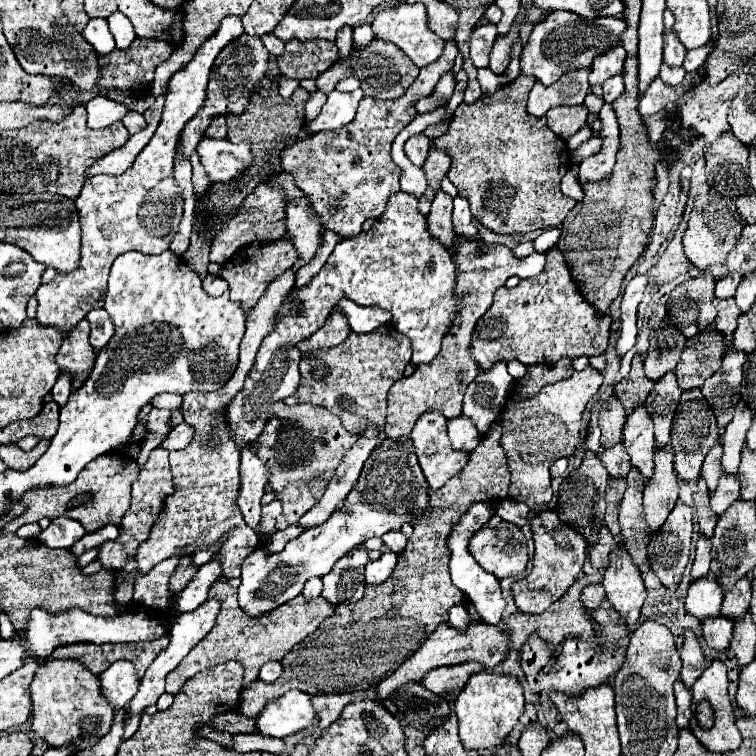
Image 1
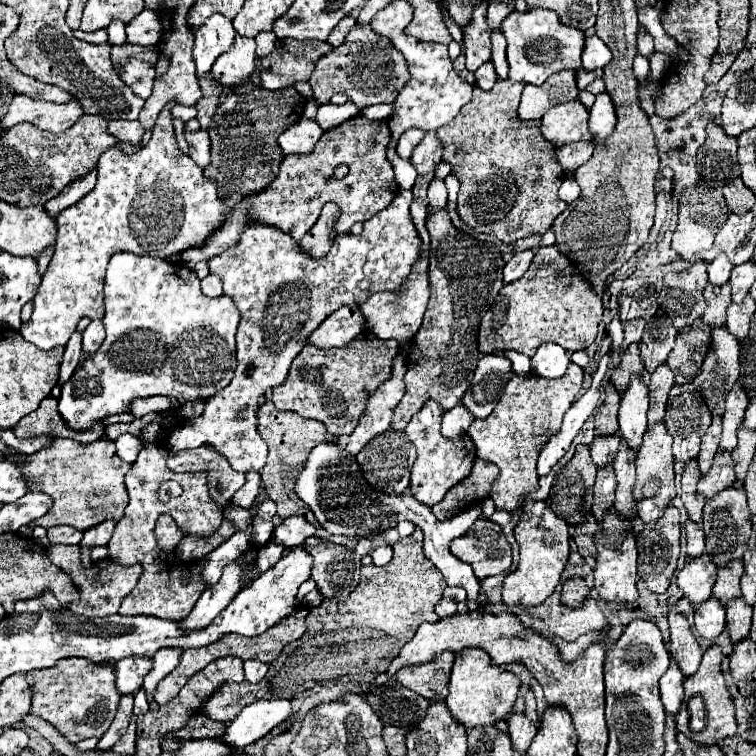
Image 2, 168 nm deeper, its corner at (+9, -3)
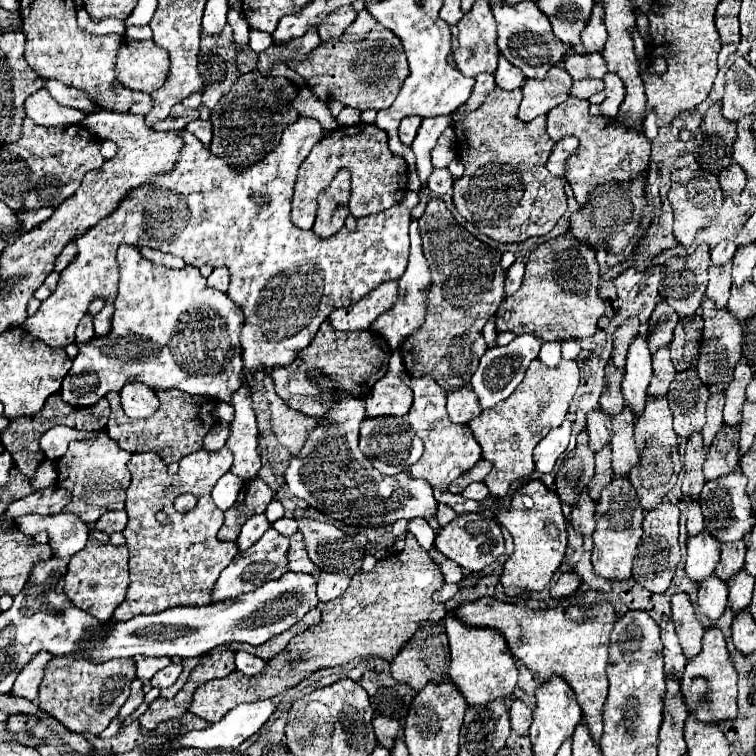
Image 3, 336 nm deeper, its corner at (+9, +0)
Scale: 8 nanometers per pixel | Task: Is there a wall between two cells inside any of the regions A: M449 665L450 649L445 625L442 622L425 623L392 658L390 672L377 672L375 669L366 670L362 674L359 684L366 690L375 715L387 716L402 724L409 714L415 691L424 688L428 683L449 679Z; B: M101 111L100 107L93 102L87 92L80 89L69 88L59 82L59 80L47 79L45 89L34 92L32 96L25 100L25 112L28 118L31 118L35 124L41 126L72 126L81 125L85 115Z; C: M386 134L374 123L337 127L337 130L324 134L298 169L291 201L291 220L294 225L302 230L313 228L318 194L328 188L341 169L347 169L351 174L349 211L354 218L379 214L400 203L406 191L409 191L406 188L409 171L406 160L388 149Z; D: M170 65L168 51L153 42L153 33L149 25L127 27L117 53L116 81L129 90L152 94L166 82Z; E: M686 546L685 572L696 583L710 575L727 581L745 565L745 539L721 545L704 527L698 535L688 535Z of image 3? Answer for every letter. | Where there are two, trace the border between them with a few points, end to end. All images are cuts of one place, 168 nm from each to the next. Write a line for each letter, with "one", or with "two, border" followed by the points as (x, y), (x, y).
A: two, border (390, 671), (396, 679), (415, 690)
B: two, border (45, 88), (62, 105), (74, 107), (85, 114)
C: one
D: two, border (124, 36), (134, 39), (152, 39)
E: two, border (721, 545), (719, 559), (713, 570), (715, 574)

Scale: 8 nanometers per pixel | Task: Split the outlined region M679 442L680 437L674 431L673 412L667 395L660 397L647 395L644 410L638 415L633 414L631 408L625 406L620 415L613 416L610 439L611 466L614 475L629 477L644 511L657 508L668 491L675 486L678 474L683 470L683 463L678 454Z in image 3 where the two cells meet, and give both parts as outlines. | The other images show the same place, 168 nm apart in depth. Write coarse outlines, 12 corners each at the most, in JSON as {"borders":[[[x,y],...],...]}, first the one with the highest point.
{"borders":[[[667,395],[635,415],[639,459],[629,472],[644,511],[677,482],[683,463]],[[635,414],[613,416],[610,439],[614,475],[629,477],[639,459]]]}

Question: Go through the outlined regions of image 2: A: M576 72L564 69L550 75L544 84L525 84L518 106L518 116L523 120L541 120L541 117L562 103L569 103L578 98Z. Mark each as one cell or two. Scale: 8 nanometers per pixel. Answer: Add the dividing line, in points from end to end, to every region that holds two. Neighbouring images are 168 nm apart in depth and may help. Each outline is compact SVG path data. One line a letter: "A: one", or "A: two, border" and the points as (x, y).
A: one

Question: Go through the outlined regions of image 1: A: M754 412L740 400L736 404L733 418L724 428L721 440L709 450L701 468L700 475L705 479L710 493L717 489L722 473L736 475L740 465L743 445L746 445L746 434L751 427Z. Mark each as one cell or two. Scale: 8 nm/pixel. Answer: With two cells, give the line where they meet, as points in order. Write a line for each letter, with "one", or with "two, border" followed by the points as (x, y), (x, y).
A: two, border (721, 440), (722, 456), (722, 472)

